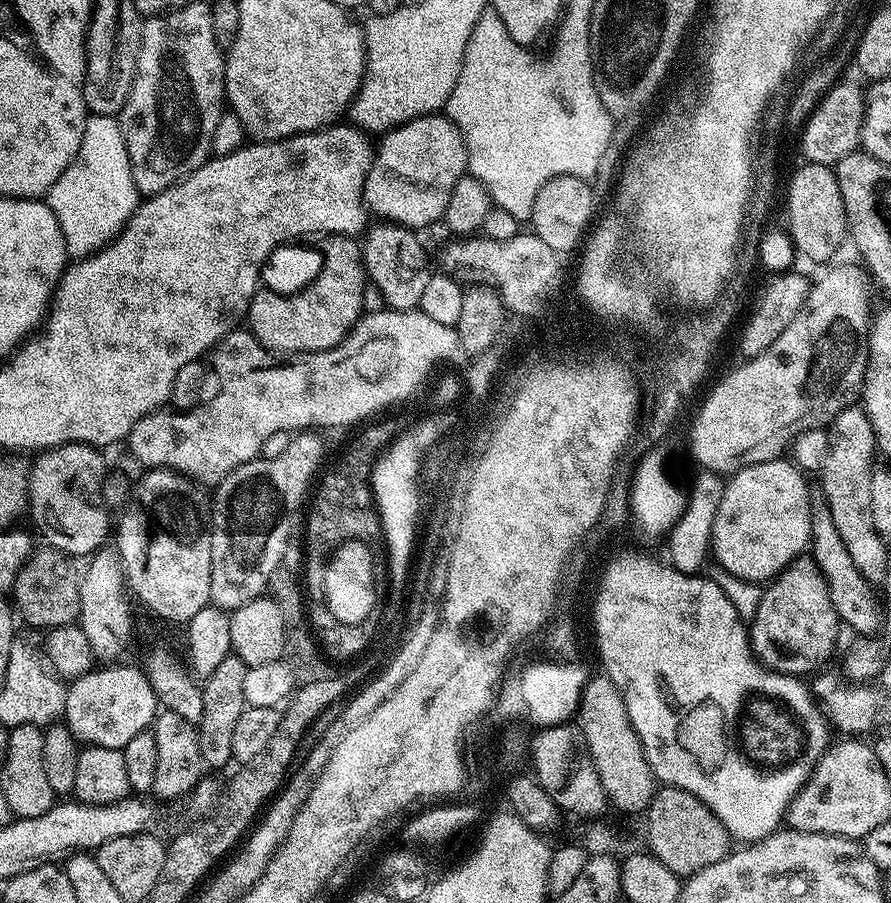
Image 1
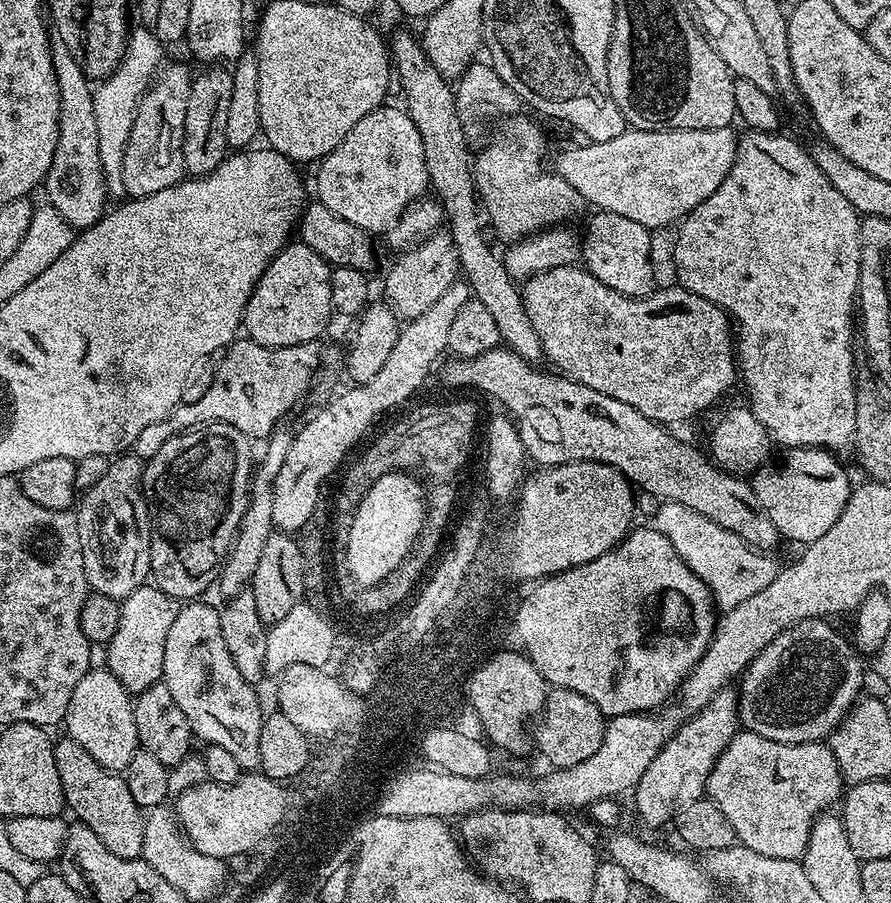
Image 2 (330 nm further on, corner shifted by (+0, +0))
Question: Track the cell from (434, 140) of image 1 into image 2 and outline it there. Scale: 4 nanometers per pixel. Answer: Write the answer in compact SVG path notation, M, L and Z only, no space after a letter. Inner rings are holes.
M388 107L375 108L359 120L332 153L319 161L316 172L319 203L369 234L387 233L430 188L418 126L403 107Z

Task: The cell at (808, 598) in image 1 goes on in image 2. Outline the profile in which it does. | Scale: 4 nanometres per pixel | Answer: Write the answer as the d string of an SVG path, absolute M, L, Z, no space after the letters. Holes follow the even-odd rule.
M728 686L721 688L718 694L714 694L714 698L710 698L710 702L706 702L706 706L702 706L698 714L689 718L670 737L666 746L658 750L658 758L654 758L646 774L642 774L634 789L636 812L650 827L656 828L667 820L669 823L677 812L705 795L708 776L741 727L738 696L730 689Z

